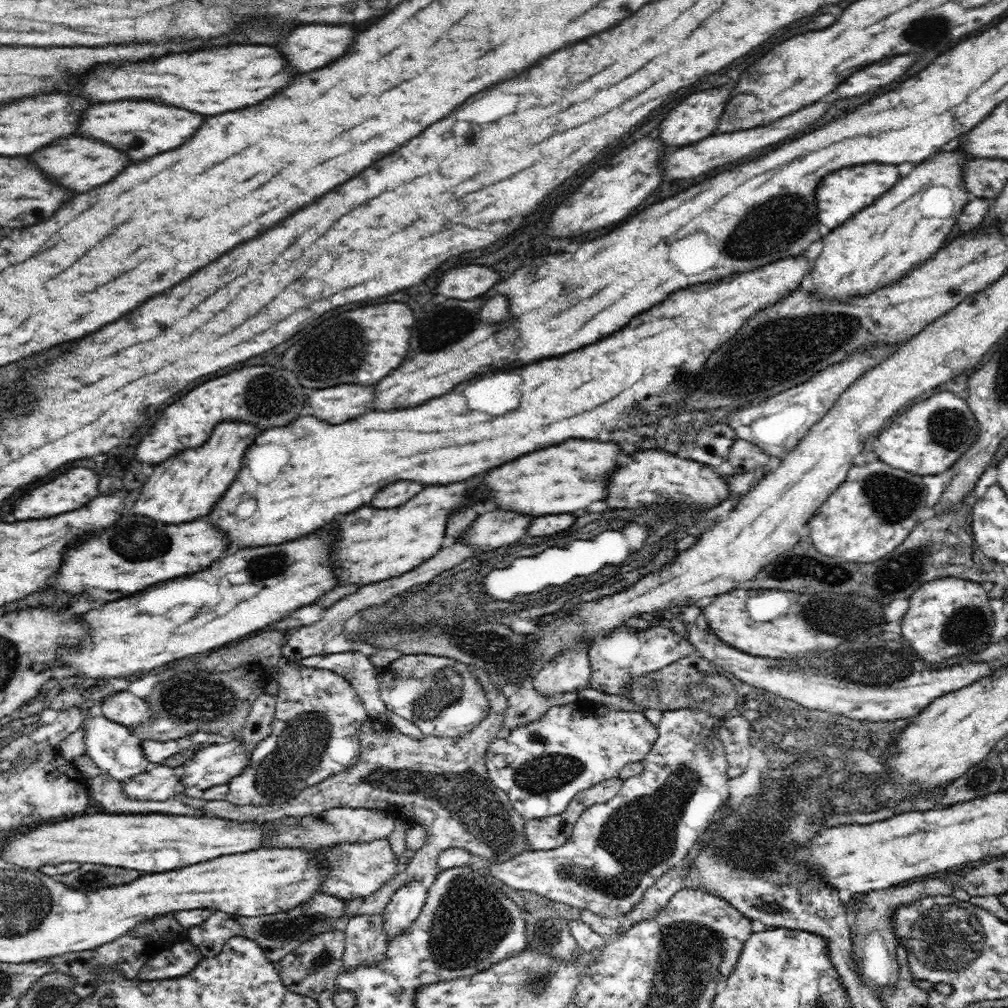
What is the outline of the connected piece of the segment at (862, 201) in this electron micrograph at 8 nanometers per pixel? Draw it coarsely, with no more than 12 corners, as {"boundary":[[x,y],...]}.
{"boundary":[[856,164],[816,190],[822,224],[836,228],[900,178],[892,164]]}

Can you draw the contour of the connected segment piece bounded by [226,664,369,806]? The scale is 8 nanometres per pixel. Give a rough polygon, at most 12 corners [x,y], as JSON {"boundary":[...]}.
{"boundary":[[276,674],[271,731],[226,800],[282,804],[348,770],[367,711],[342,676]]}

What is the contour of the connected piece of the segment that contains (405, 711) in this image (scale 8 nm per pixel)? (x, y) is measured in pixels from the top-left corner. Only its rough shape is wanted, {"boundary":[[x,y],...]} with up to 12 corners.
{"boundary":[[402,655],[380,672],[388,711],[460,738],[491,712],[468,666]]}

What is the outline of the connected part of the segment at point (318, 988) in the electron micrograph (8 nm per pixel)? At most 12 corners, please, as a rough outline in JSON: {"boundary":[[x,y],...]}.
{"boundary":[[322,932],[275,960],[286,988],[317,1000],[342,971],[345,932]]}

